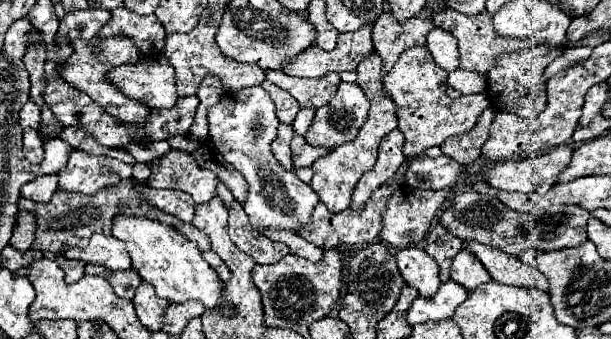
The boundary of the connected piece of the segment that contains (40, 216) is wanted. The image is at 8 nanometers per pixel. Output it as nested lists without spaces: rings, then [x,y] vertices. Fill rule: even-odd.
[[[121,180],[119,184],[105,188],[105,190],[97,192],[95,196],[83,196],[83,194],[75,194],[75,192],[61,192],[61,190],[57,190],[53,194],[53,200],[47,202],[47,204],[33,202],[33,200],[27,200],[27,198],[21,196],[19,202],[17,202],[17,206],[19,206],[19,210],[35,212],[37,228],[35,228],[35,244],[33,244],[33,248],[47,250],[47,252],[53,252],[53,254],[63,254],[65,248],[75,246],[81,238],[89,238],[95,232],[111,234],[113,218],[117,218],[119,214],[127,214],[127,216],[135,214],[135,216],[141,216],[141,218],[151,218],[151,220],[163,222],[163,224],[173,226],[175,230],[179,230],[187,240],[197,242],[197,246],[199,246],[201,252],[211,248],[207,236],[201,230],[193,228],[193,224],[185,224],[185,222],[173,218],[167,212],[159,212],[157,208],[153,208],[151,204],[147,204],[147,200],[135,190],[135,186],[131,186],[129,180]]]

